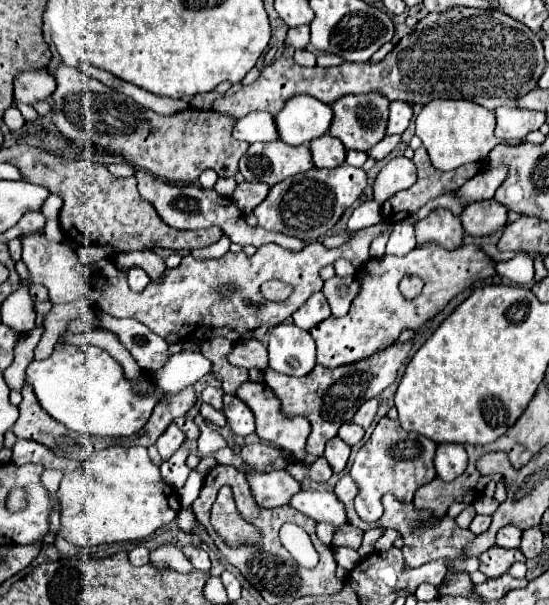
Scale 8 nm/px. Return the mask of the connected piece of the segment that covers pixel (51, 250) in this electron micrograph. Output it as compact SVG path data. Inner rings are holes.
M384 223L374 227L362 229L356 233L352 241L338 249L326 249L322 243L306 245L304 251L292 253L274 243L262 245L252 257L244 251L240 253L226 253L220 259L212 261L196 261L192 255L184 257L180 267L168 269L160 283L148 283L142 293L132 293L126 283L126 273L120 273L114 262L108 258L102 259L94 265L84 267L78 263L76 253L66 243L48 241L42 233L32 233L22 237L22 261L32 275L32 283L42 283L50 291L50 301L68 303L78 297L94 297L97 311L110 313L114 317L132 317L140 323L148 325L156 335L166 337L176 333L184 341L194 339L212 339L212 337L228 337L232 341L246 341L246 339L260 339L268 329L286 321L304 301L322 289L320 269L334 263L340 257L356 255L356 269L368 263L368 247L370 241L384 229ZM270 279L280 279L294 287L292 295L286 301L266 301L260 295L260 285ZM232 285L234 291L231 296L223 299L219 295L221 287Z

